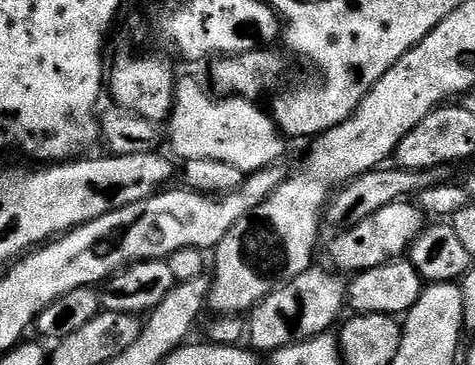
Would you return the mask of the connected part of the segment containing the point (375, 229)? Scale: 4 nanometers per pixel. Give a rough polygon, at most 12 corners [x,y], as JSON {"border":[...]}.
{"border":[[413,201],[346,227],[325,255],[337,273],[400,260],[427,226]]}

